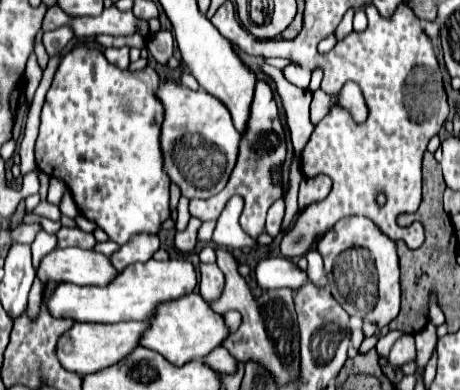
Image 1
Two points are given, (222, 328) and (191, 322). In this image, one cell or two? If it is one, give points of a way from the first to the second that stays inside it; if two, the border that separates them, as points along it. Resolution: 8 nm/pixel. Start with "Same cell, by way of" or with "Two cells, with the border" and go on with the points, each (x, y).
Same cell, by way of (207, 326)

